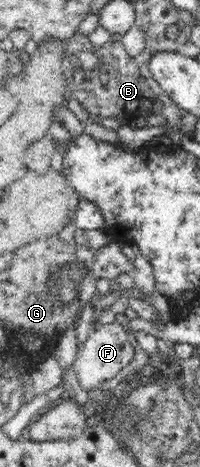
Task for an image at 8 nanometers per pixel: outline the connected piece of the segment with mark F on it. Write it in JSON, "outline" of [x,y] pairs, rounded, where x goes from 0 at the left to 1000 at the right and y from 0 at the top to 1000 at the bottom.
{"outline":[[[575,687],[565,694],[500,698],[480,709],[450,709],[430,734],[385,749],[380,771],[370,771],[360,788],[415,835],[440,839],[490,831],[520,837],[520,822],[580,809],[590,799],[670,771],[670,762],[680,756],[655,732],[645,732],[640,717],[620,711],[620,702]]]}

